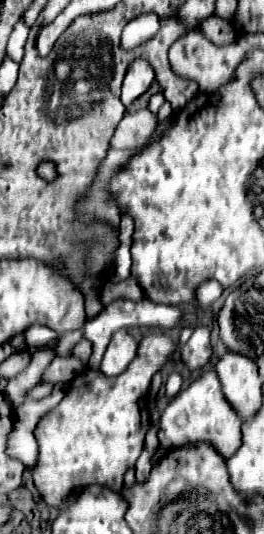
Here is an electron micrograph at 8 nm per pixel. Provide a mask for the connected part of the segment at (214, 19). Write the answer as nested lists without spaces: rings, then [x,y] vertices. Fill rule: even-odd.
[[[209,16],[209,18],[203,18],[197,22],[195,26],[207,40],[211,40],[215,46],[227,46],[227,44],[233,44],[235,38],[237,38],[237,32],[235,32],[235,26],[233,22],[227,22],[219,16]]]

